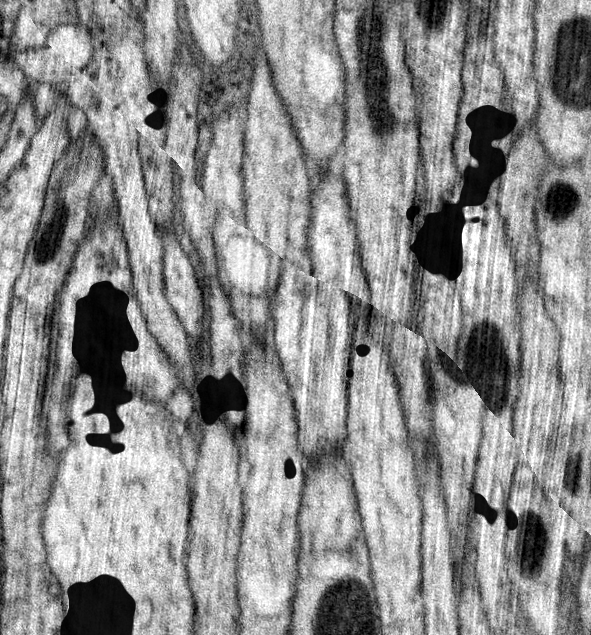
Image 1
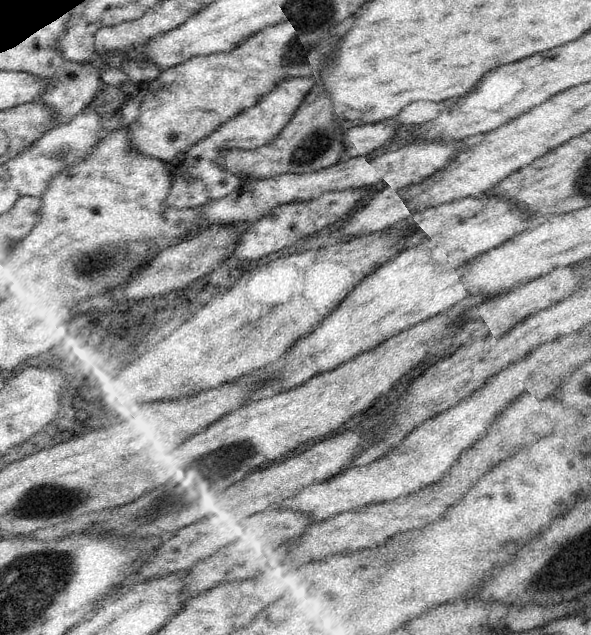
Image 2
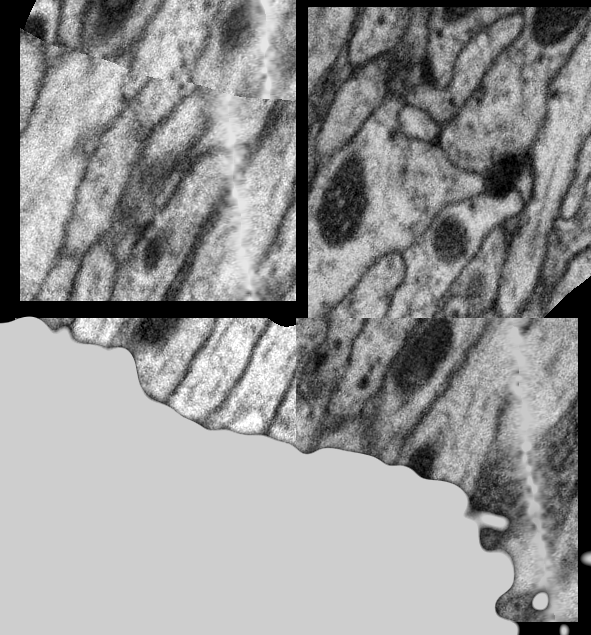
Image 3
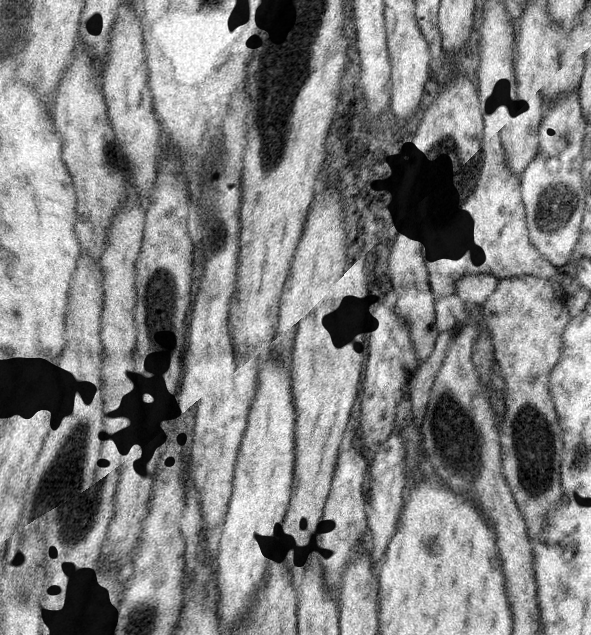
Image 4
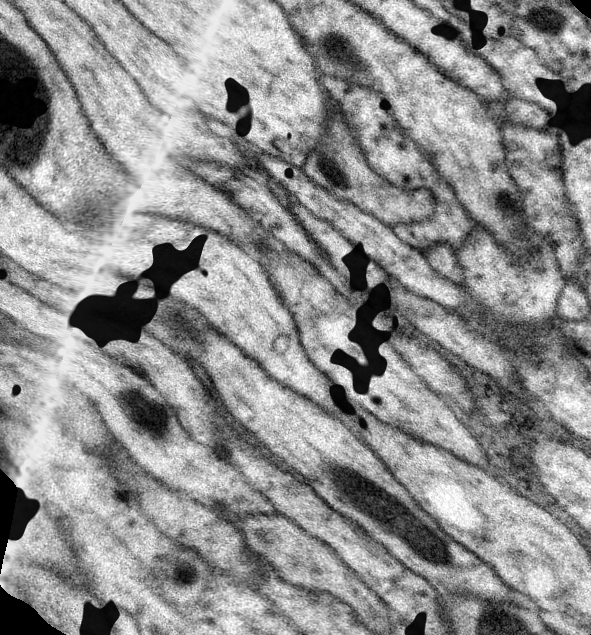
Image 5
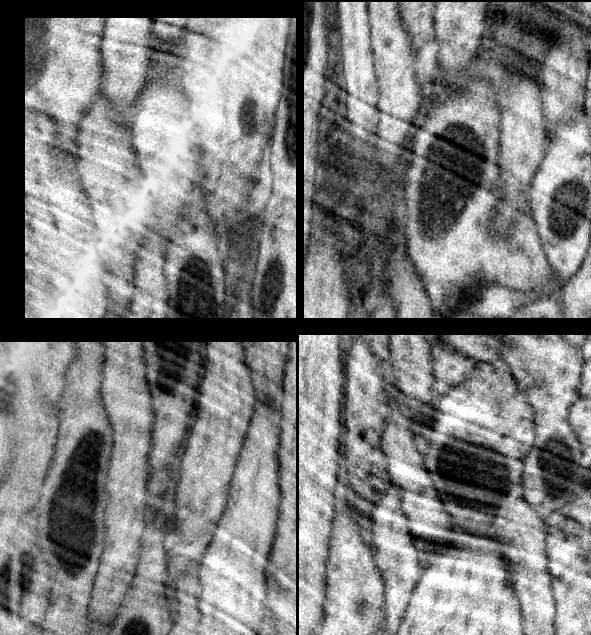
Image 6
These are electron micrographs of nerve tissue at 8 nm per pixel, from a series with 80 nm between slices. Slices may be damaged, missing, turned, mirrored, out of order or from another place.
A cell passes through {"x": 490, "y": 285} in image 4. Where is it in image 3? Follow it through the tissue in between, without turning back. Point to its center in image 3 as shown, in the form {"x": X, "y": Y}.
{"x": 417, "y": 123}

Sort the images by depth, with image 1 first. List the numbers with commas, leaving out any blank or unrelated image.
1, 5, 2, 3, 4, 6

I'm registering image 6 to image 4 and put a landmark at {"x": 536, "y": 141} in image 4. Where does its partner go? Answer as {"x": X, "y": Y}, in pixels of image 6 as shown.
{"x": 547, "y": 133}

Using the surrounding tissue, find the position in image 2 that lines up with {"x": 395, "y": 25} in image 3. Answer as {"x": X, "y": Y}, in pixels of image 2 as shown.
{"x": 292, "y": 207}

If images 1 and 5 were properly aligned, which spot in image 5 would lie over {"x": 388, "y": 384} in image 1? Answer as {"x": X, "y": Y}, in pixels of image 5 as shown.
{"x": 160, "y": 337}

